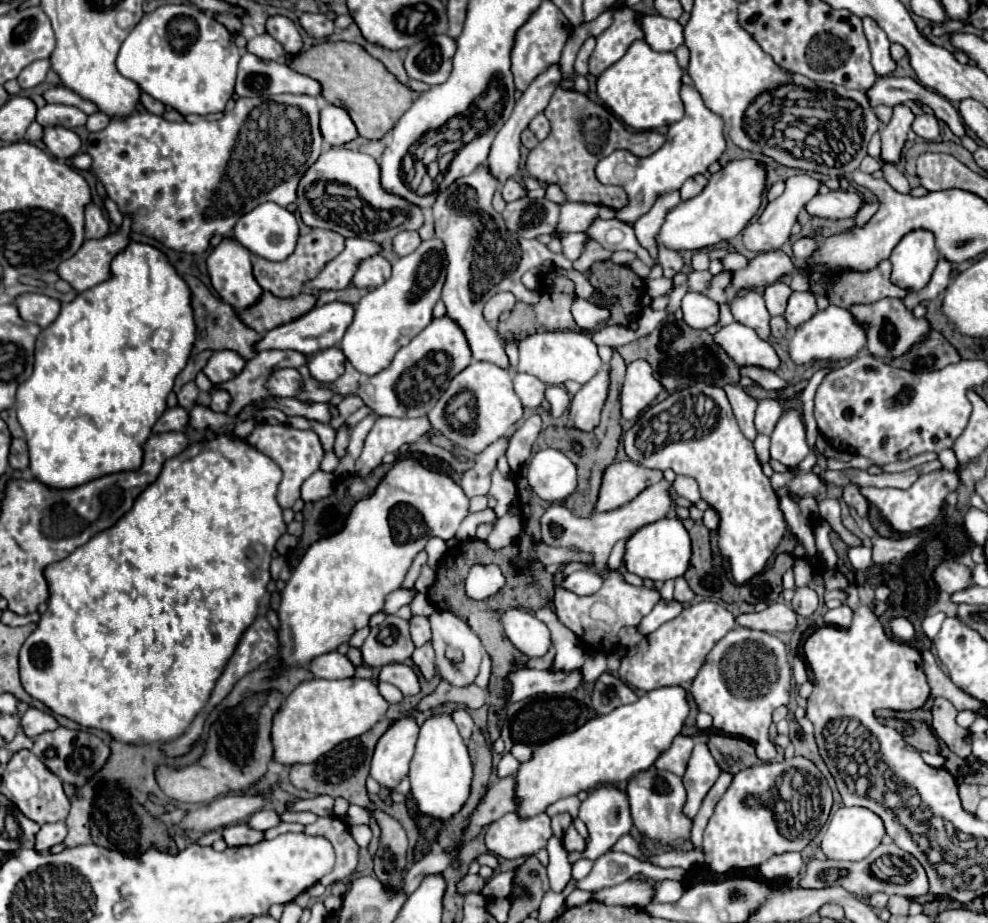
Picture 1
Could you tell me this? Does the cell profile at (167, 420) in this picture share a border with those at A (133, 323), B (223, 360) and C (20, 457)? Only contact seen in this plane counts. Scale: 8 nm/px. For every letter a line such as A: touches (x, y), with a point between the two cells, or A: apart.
A: touches (157, 419)
B: apart
C: apart

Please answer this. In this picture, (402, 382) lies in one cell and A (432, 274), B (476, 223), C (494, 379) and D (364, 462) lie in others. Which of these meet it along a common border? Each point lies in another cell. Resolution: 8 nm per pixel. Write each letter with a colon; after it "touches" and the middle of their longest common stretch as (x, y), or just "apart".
A: touches (399, 349)
B: touches (462, 333)
C: touches (448, 386)
D: touches (401, 417)

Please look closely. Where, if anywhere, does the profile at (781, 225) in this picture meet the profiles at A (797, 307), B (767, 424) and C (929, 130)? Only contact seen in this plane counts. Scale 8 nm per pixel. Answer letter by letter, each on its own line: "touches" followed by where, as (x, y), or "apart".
A: apart
B: apart
C: apart

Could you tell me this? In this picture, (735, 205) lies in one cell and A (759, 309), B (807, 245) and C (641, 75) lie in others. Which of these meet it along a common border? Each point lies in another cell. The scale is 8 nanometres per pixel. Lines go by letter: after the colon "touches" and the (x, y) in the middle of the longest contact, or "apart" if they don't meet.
A: apart
B: apart
C: apart

